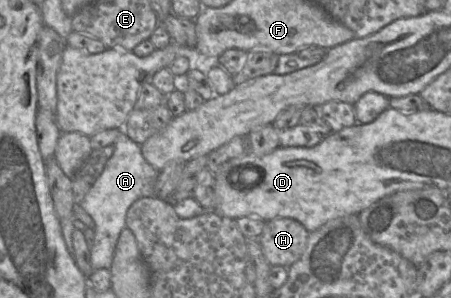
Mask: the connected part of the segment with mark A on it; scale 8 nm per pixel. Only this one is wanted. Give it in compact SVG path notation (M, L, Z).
M123 130L114 147L115 151L107 160L103 172L79 205L95 222L95 239L90 253L93 271L111 268L119 236L126 227L128 209L141 198L155 197L155 184L159 175L143 157L141 146L132 141Z

